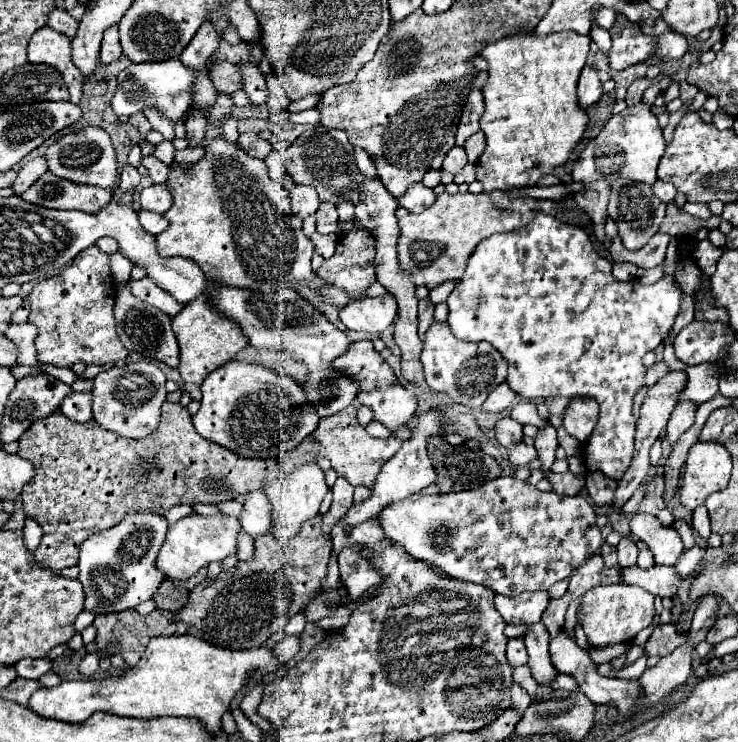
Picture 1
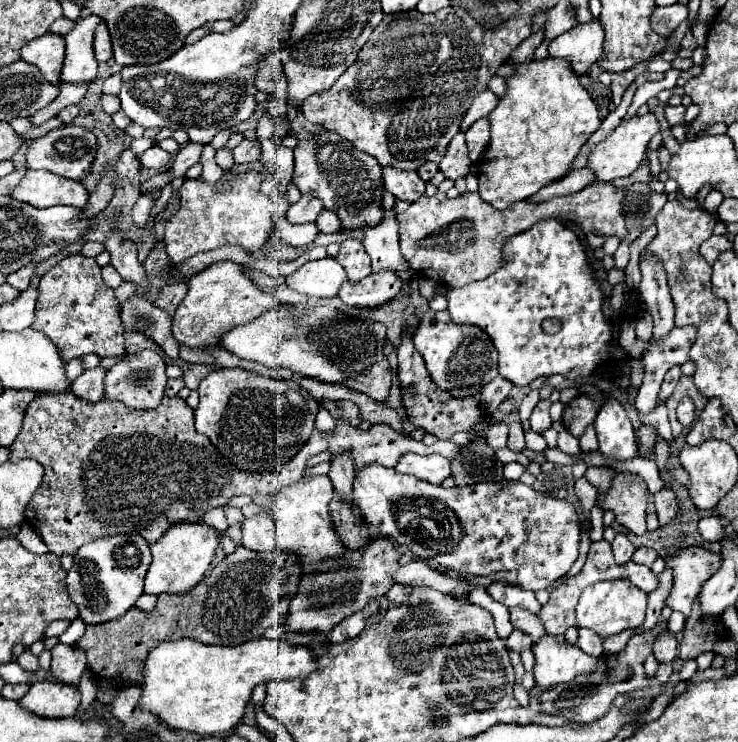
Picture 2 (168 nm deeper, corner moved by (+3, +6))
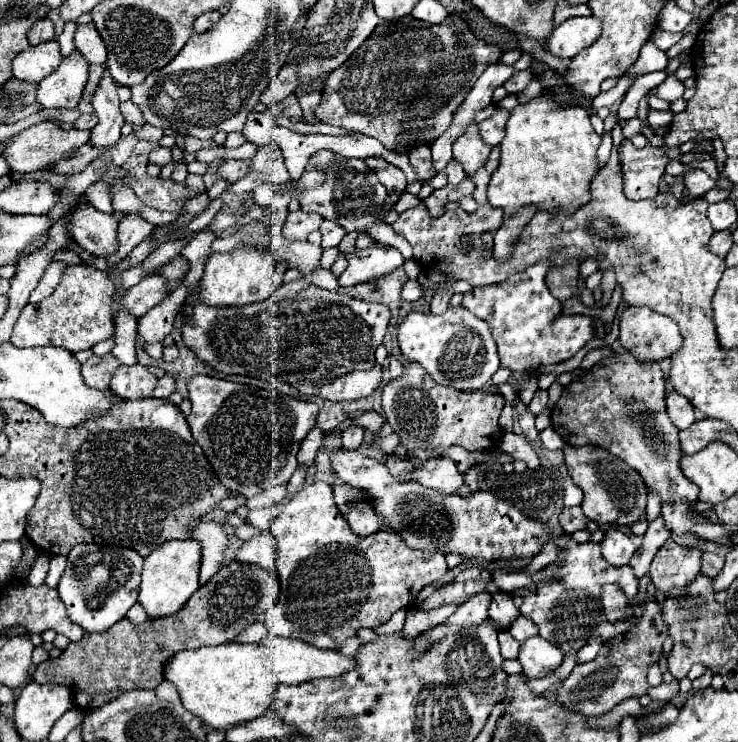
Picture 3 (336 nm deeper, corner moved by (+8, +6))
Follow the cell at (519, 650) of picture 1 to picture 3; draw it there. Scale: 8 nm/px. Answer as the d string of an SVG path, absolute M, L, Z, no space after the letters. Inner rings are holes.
M521 616L519 620L515 620L515 624L511 624L509 634L511 634L519 644L523 644L527 638L531 638L531 636L537 634L537 626L535 626L531 620L527 620L525 616Z

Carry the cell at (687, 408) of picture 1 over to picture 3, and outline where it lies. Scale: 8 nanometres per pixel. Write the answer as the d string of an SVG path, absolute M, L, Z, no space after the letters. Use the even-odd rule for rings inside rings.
M671 392L667 396L667 412L669 412L673 424L679 430L685 430L685 428L689 428L695 422L695 414L693 414L691 402L679 392Z

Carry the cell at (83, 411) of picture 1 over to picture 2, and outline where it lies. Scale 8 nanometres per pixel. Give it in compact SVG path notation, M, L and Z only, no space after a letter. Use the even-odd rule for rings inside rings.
M102 366L84 370L74 382L72 382L72 392L82 398L82 400L90 400L90 402L98 402L104 398L104 376L106 370Z

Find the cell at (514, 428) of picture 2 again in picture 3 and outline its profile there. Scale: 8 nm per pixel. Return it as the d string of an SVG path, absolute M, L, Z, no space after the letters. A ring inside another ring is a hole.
M507 432L503 438L501 438L501 444L499 448L503 452L507 452L509 456L517 458L517 460L523 460L529 469L535 469L539 466L539 458L535 454L535 450L531 448L531 444L525 440L525 436L519 436L515 432Z

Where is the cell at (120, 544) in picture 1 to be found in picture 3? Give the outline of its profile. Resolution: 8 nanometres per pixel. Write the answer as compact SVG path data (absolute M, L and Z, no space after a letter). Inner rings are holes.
M77 544L67 556L67 568L59 580L57 592L67 608L67 614L73 622L81 624L85 632L103 632L111 628L115 622L125 618L127 610L137 602L139 584L141 584L143 556L131 548L115 548L115 546L99 546L99 544Z

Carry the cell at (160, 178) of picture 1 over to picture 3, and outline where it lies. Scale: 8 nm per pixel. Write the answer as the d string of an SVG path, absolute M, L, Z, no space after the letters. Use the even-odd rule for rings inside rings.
M155 148L151 154L149 154L149 162L151 164L157 164L157 166L165 166L171 162L171 150L169 148Z

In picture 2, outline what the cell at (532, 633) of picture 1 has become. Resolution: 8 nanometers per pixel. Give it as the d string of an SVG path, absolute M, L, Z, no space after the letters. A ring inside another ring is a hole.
M510 608L510 622L514 628L530 634L534 640L546 634L540 618L532 616L532 612L524 612L524 608Z

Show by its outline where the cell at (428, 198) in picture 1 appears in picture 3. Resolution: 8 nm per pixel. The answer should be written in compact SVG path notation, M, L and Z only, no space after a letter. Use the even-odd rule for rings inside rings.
M367 158L365 160L367 168L375 170L375 174L379 176L379 182L387 188L389 194L397 194L401 196L407 188L407 178L405 178L405 172L389 162L385 162L383 158Z

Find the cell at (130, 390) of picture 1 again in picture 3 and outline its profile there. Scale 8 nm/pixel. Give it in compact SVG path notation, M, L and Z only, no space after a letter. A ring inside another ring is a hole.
M143 364L133 366L119 366L111 378L109 390L121 398L141 400L149 398L157 386L157 376L149 372Z

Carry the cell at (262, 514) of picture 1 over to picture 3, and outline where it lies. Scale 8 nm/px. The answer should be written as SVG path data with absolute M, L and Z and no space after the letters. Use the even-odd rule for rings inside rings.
M263 530L263 532L255 534L251 540L247 540L245 544L241 544L235 558L239 562L259 564L259 566L267 568L269 572L275 572L275 556L277 556L275 538L271 536L269 530Z

